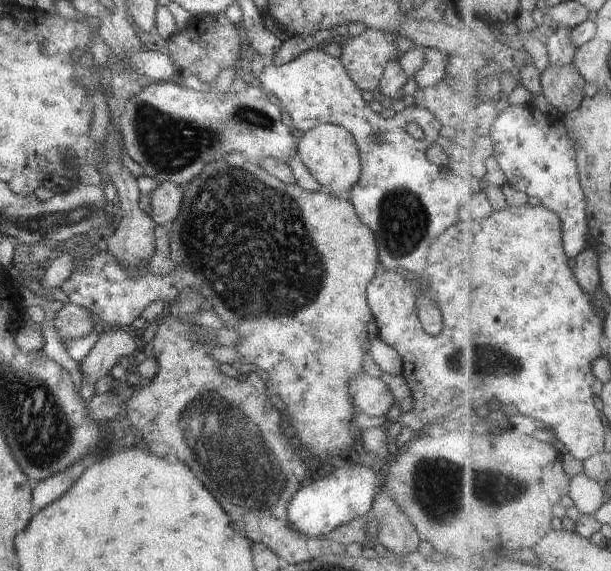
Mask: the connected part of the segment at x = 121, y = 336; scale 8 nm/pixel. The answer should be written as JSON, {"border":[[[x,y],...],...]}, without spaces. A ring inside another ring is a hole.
{"border":[[[107,328],[100,330],[97,343],[91,351],[79,362],[82,379],[89,385],[96,383],[101,377],[110,373],[122,355],[129,356],[136,350],[134,337],[125,329]]]}

